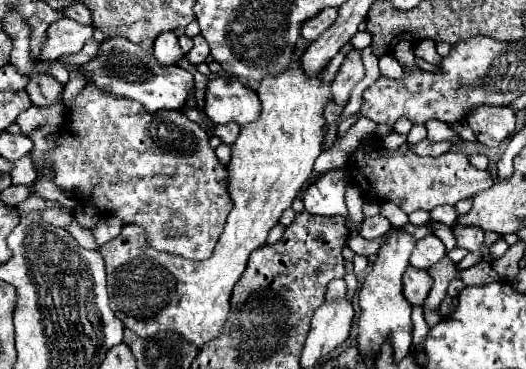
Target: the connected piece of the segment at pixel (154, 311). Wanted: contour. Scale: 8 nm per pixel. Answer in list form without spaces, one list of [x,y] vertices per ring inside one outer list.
[[[295,55],[295,65],[279,77],[267,77],[259,83],[257,95],[261,99],[261,115],[251,125],[245,125],[231,145],[229,169],[229,195],[233,199],[233,209],[227,217],[225,229],[219,237],[219,247],[205,261],[189,261],[181,255],[171,255],[157,251],[147,243],[147,235],[137,225],[123,225],[121,233],[101,247],[101,255],[107,267],[107,289],[109,305],[123,325],[135,331],[139,337],[153,337],[159,331],[171,331],[181,335],[185,341],[201,349],[205,343],[219,337],[229,315],[231,289],[239,281],[247,267],[249,255],[265,245],[271,227],[277,223],[281,213],[291,207],[293,199],[299,195],[301,185],[309,179],[315,159],[321,155],[323,143],[323,107],[331,97],[331,87],[321,85],[321,77],[307,77],[299,65],[299,55]]]

